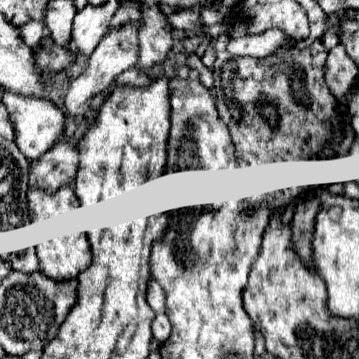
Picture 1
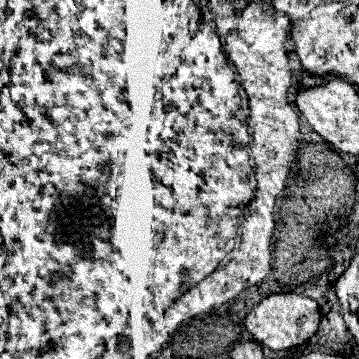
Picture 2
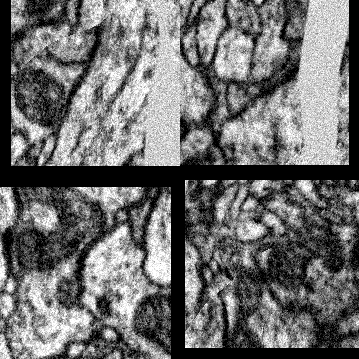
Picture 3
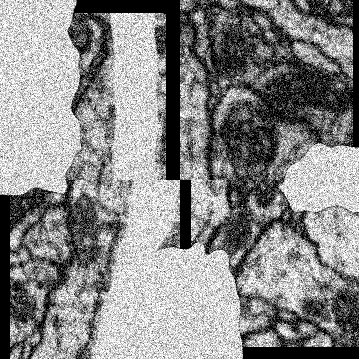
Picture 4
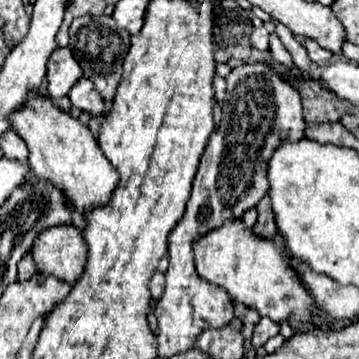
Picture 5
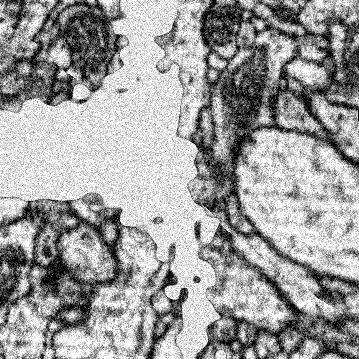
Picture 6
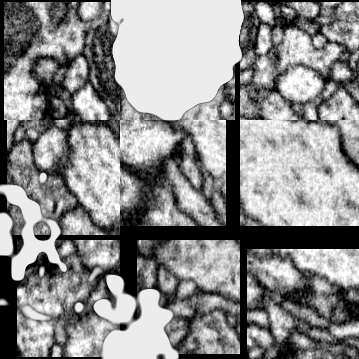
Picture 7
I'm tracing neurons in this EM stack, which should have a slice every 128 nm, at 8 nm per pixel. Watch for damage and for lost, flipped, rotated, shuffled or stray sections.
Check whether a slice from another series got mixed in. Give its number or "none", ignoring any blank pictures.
2

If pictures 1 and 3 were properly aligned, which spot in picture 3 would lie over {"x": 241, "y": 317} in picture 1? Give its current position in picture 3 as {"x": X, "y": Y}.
{"x": 84, "y": 291}

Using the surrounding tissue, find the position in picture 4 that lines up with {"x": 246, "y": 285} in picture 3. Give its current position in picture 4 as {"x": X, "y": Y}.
{"x": 224, "y": 130}

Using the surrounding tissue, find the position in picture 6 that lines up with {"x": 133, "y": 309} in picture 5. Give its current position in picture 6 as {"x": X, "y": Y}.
{"x": 141, "y": 331}

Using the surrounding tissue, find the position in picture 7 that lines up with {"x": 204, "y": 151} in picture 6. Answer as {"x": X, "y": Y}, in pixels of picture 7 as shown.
{"x": 203, "y": 148}

